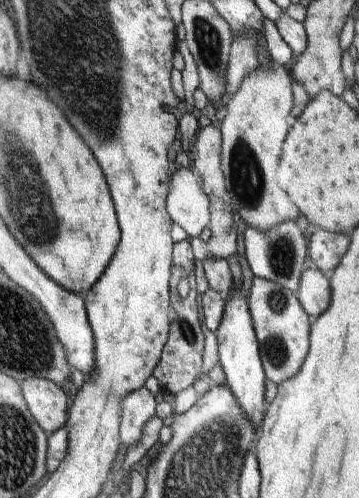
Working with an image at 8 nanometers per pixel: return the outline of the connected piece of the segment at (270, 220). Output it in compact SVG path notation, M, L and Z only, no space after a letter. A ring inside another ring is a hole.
M278 63L256 67L250 71L236 93L226 101L226 115L220 121L222 135L222 173L224 187L232 209L246 223L246 227L260 233L270 231L282 221L296 221L300 211L290 197L280 189L276 175L282 157L282 143L290 129L290 109L294 95L290 89L290 71Z

